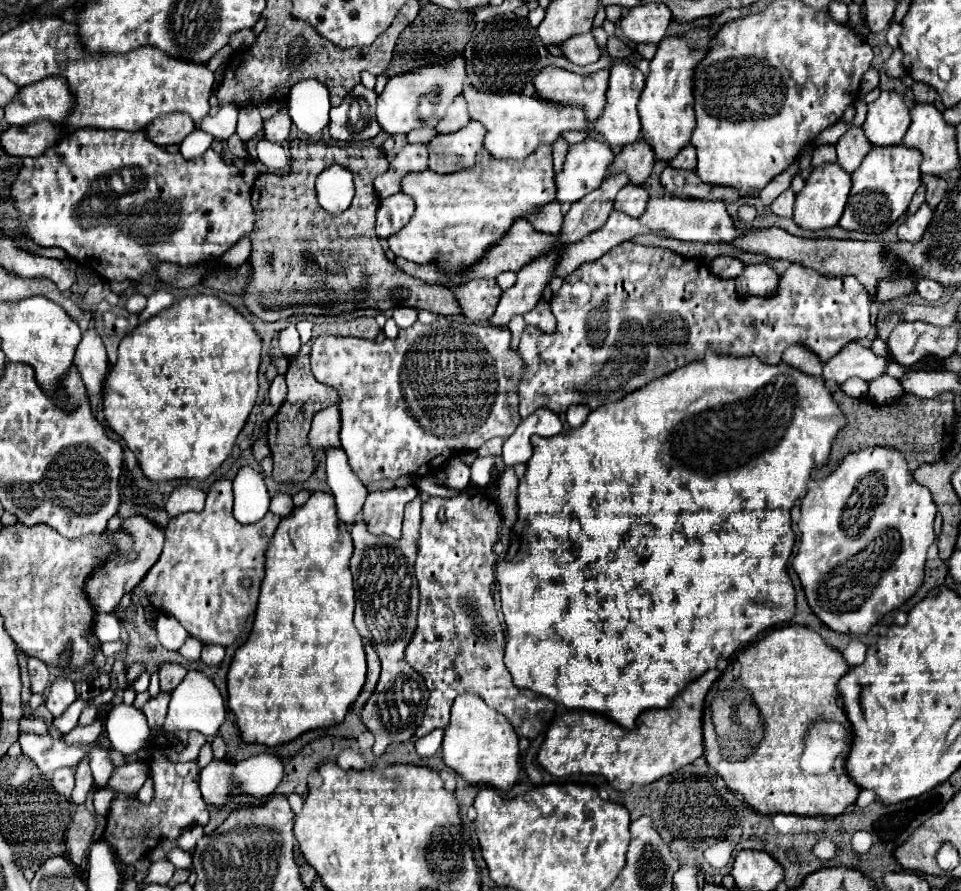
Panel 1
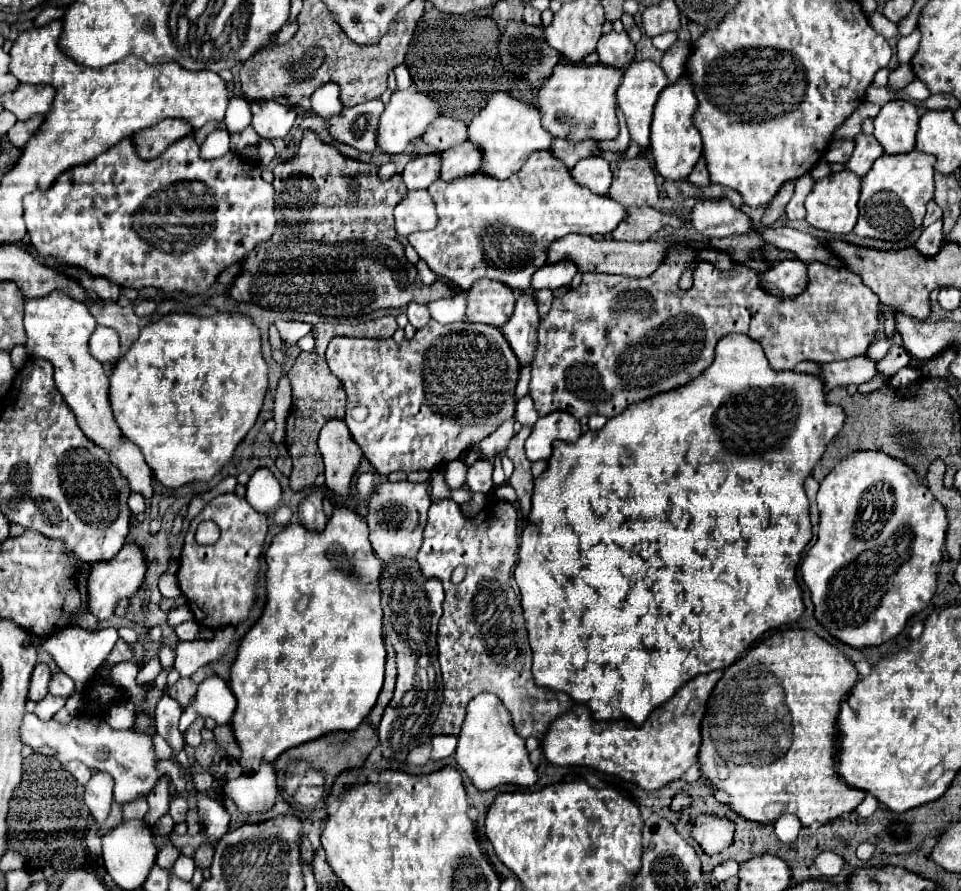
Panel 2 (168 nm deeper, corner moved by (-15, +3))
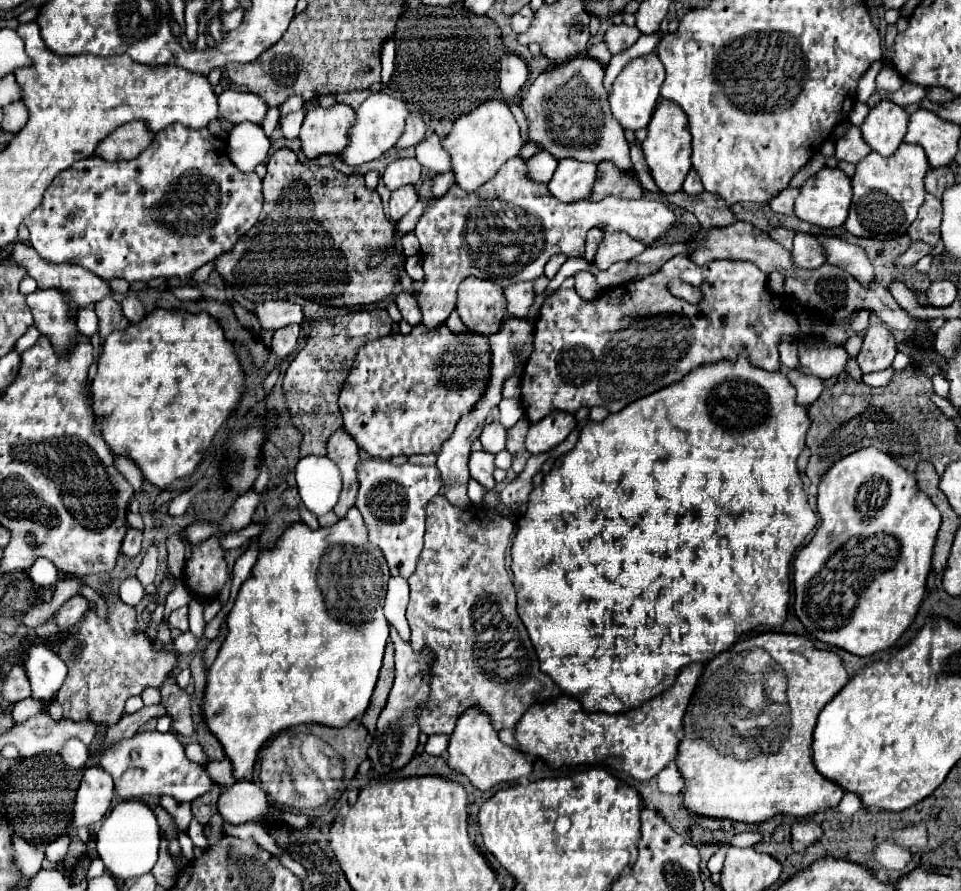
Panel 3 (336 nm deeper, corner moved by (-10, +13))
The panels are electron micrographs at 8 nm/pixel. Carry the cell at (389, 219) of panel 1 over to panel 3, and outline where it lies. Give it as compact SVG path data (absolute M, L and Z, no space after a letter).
M405 185L405 187L399 187L391 193L391 201L389 201L389 215L399 221L403 215L407 215L415 203L419 201L417 197L417 189L415 185Z

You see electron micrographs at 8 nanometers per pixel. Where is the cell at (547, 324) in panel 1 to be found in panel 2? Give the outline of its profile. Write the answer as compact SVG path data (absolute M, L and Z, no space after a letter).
M536 289L536 291L532 291L532 295L538 303L538 315L544 317L550 311L550 305L552 305L552 299L554 299L552 291L550 289Z

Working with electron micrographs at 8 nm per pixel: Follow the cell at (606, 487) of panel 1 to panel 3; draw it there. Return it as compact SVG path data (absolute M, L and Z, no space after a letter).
M741 349L741 353L737 355L735 361L723 359L719 363L709 363L709 365L703 365L703 367L695 367L691 373L687 373L675 385L669 385L667 389L659 389L659 393L651 393L651 397L641 397L639 401L633 401L631 405L623 407L619 413L607 415L599 423L587 421L583 425L581 433L579 433L579 439L577 439L575 447L569 453L565 453L559 459L559 463L555 463L555 467L549 471L549 475L543 477L543 483L531 491L529 503L527 503L529 513L524 513L517 520L517 532L515 539L513 539L513 547L511 547L511 559L513 559L511 561L511 571L513 571L513 585L515 585L515 591L517 591L517 613L519 613L521 621L523 621L523 625L527 627L529 637L531 637L531 641L535 645L535 653L539 657L541 671L547 673L561 687L561 691L565 691L571 697L575 697L585 711L625 713L625 711L637 709L639 705L643 705L651 697L657 697L659 693L669 689L675 683L675 679L681 673L681 669L687 667L689 663L709 663L721 651L727 651L739 639L739 635L745 633L745 631L751 631L751 629L755 629L759 625L767 625L767 627L783 625L785 617L787 617L787 603L789 603L789 563L791 563L791 557L797 551L797 547L801 547L805 543L805 537L813 531L813 527L817 523L813 511L807 505L807 495L803 491L803 483L801 483L801 477L797 473L797 457L805 449L805 437L807 437L809 425L811 425L811 419L809 419L807 407L803 407L803 405L799 405L795 401L795 387L789 381L789 377L785 373L781 373L781 371L773 371L771 373L771 371L763 371L761 367L755 367L749 361L747 349Z

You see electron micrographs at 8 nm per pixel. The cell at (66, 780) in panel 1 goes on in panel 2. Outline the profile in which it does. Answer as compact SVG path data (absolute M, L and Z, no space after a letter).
M72 761L72 763L68 763L66 769L68 769L68 771L76 777L76 781L82 783L82 785L86 785L88 779L90 779L90 775L92 775L92 771L90 771L84 763L80 763L80 761Z

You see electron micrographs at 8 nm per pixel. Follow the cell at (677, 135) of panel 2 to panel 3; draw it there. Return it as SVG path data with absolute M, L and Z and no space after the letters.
M657 101L655 113L651 117L651 123L647 125L647 139L641 143L647 165L651 169L651 175L661 191L675 193L681 189L685 175L691 169L691 133L689 133L689 121L683 109L671 101Z

